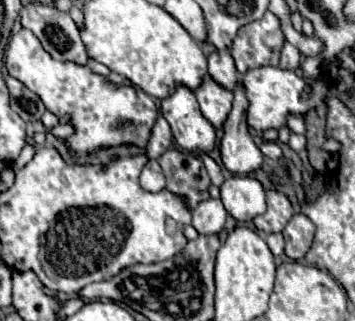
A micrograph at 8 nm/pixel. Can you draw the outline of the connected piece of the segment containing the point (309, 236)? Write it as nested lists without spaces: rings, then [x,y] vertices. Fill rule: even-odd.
[[[294,214],[282,234],[286,240],[286,256],[302,260],[314,242],[314,224],[304,214]]]

